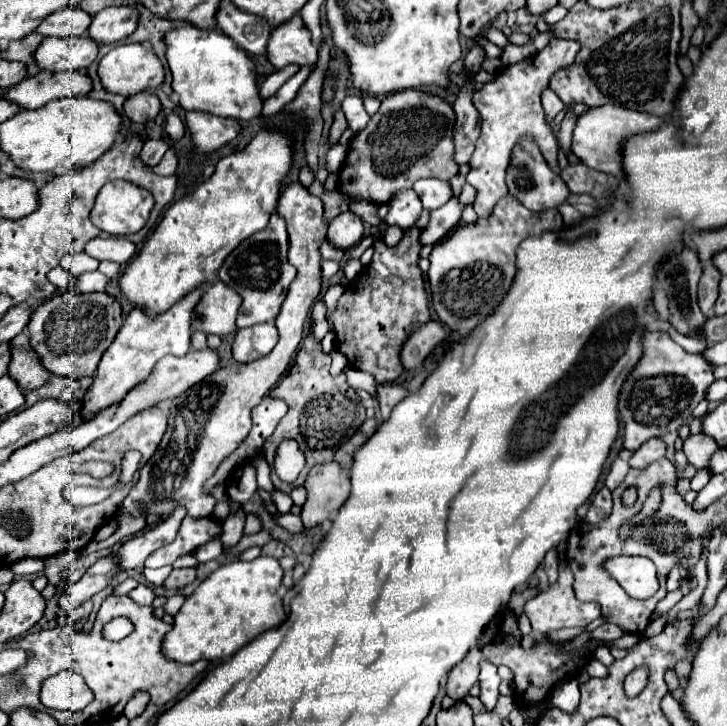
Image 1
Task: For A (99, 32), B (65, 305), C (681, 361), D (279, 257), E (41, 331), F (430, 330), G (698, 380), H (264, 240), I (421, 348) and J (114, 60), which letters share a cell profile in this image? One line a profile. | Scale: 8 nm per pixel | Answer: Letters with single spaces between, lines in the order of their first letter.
A
B E
C G
D H
F I
J

